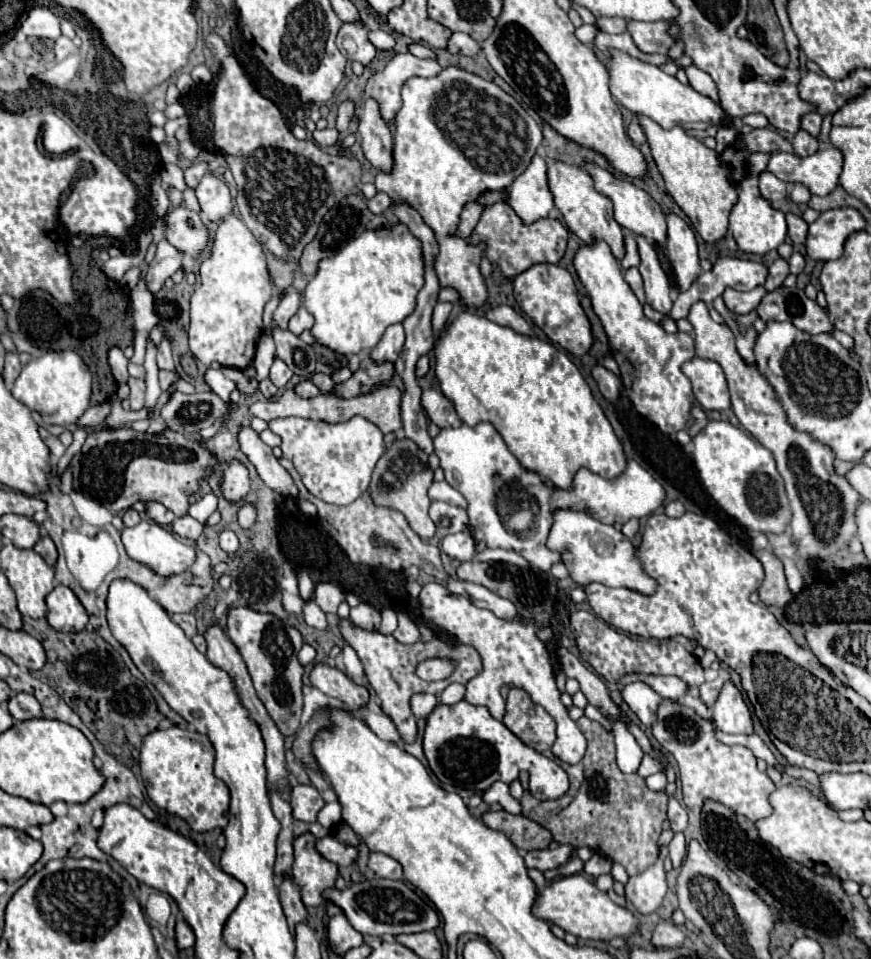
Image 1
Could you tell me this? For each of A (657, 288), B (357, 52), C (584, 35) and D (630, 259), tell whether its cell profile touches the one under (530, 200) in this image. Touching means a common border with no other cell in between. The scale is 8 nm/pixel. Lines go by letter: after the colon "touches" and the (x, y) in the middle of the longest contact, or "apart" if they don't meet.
A: apart
B: apart
C: apart
D: apart

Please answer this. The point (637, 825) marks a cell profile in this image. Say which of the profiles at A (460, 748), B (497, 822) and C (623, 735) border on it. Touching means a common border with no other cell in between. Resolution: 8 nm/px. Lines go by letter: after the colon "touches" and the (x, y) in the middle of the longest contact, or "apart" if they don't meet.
A: touches (548, 799)
B: touches (539, 824)
C: touches (615, 758)

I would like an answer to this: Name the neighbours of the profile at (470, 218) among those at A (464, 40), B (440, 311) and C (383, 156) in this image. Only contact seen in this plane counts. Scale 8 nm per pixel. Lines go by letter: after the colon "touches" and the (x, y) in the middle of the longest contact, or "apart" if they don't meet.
A: apart
B: apart
C: apart

